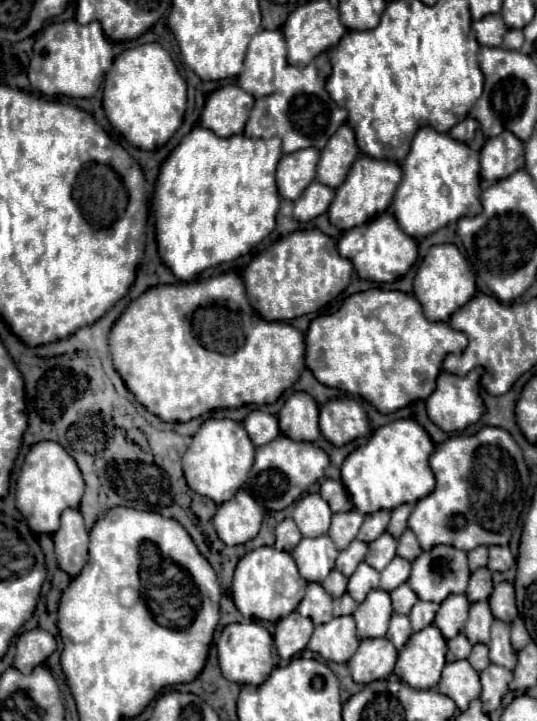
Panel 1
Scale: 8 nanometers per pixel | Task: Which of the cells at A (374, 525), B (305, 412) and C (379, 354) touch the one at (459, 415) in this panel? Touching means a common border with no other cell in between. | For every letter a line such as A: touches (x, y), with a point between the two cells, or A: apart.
A: apart
B: apart
C: touches (436, 385)

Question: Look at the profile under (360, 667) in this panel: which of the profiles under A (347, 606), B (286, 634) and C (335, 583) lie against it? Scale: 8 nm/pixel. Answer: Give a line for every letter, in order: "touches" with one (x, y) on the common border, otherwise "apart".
A: apart
B: apart
C: apart

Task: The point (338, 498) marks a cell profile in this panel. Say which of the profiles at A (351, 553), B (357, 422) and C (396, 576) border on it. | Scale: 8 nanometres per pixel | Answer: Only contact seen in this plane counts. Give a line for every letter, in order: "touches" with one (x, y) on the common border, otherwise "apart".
A: apart
B: apart
C: apart

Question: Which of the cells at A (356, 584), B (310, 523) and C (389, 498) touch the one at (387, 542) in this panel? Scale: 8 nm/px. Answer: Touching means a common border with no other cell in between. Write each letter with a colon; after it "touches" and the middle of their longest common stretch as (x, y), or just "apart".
A: touches (371, 566)
B: apart
C: apart

